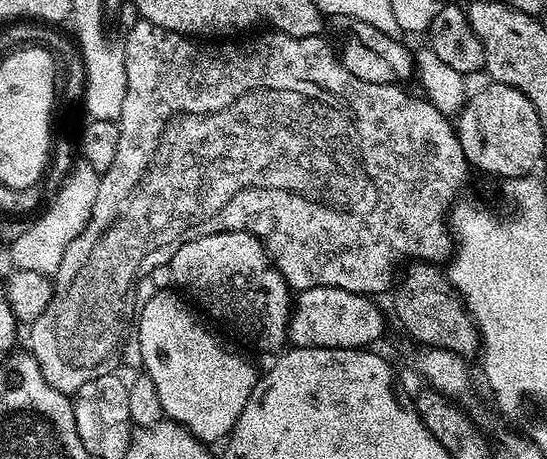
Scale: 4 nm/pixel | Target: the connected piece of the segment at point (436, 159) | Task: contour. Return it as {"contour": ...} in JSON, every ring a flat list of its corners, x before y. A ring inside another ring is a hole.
{"contour":[[137,18,137,19,136,19,136,20,135,20,135,22,136,22,136,24,134,24,134,25,133,25,133,27,132,27,132,28,130,28,130,29,129,29,129,31,128,31,128,36,126,36,126,37,125,37,125,39,124,39,124,43,123,43,123,42,122,42,122,50,123,50,123,52,124,52,124,57,125,57,125,67,126,67,126,97,125,97,125,101,124,101,124,102,123,102,123,104,122,104,122,111,121,111,121,115,120,115,120,118,119,118,119,120,118,120,118,124,119,124,119,129,120,129,120,132,119,132,119,133,118,133,118,151,117,151,117,153,116,153,116,154,115,154,115,158,114,158,114,163,113,163,113,165,111,165,111,167,110,167,110,169,107,169,107,170,106,170,106,172,104,172,104,174,101,174,101,176,100,176,100,184,99,184,99,185,98,185,98,201,94,201,94,209,93,209,93,210,92,210,92,216,91,216,91,217,90,217,90,221,89,221,89,222,88,222,88,224,87,224,87,225,86,225,86,229,82,229,82,233,78,233,78,237,74,237,74,241,70,241,70,249,66,249,66,257,62,257,62,265,61,265,61,266,60,266,60,268,59,268,59,269,57,269,57,271,56,271,56,274,55,274,55,276,54,276,54,290,53,290,53,293,52,293,52,296,51,296,51,297,50,297,50,305,46,305,46,309,42,309,42,317,38,317,38,318,37,318,37,319,35,319,35,321,33,321,33,323,31,323,31,324,30,324,30,326,29,326,29,327,28,327,28,328,27,328,27,331,28,331,28,343,26,343,26,347,27,347,27,350,29,350,29,351,31,351,31,353,32,353,32,356,33,356,33,357,34,357,34,358,35,358,35,359,36,359,36,360,37,360,37,361,38,361,38,365,39,365,39,366,40,366,40,368,41,368,41,369,42,369,42,377,46,377,46,381,50,381,50,385,54,385,54,389,58,389,58,390,59,390,59,391,60,391,60,392,62,392,62,394,63,394,63,395,66,395,66,396,69,396,69,397,72,397,72,396,75,396,75,393,76,393,76,391,77,391,77,390,78,390,78,389,82,389,82,385,86,385,86,381,94,381,94,377,102,377,102,376,103,376,103,375,111,375,111,374,113,374,113,372,115,372,115,371,116,371,116,370,117,370,117,368,116,368,116,361,117,361,117,365,118,365,118,360,119,360,119,359,120,359,120,358,121,358,121,355,122,355,122,348,123,348,123,346,124,346,124,344,125,344,125,342,126,342,126,340,127,340,127,339,128,339,128,338,129,338,129,335,130,335,130,332,131,332,131,331,132,331,132,330,133,330,133,327,134,327,134,320,135,320,135,319,136,319,136,318,137,318,137,315,138,315,138,312,137,312,137,311,136,311,136,309,135,309,135,305,134,305,134,299,135,299,135,289,136,289,136,287,137,287,137,285,139,285,139,281,140,281,140,279,141,279,141,276,143,276,143,275,144,275,144,274,145,274,145,273,156,273,156,270,158,270,158,269,159,269,159,267,164,267,164,268,167,268,167,267,168,267,168,266,169,266,169,264,171,264,171,262,172,262,172,258,173,258,173,257,174,257,174,253,178,253,178,249,182,249,182,245,186,245,186,241,194,241,194,240,195,240,195,239,201,239,201,238,202,238,202,237,210,237,210,236,211,236,211,235,213,235,213,234,214,234,214,233,222,233,222,232,223,232,223,231,242,231,242,230,246,230,246,231,251,231,251,232,252,232,252,234,253,234,253,235,256,235,256,236,258,236,258,237,259,237,259,238,260,238,260,240,262,240,262,242,263,242,263,244,264,244,264,250,265,250,265,251,267,251,267,252,268,252,268,254,269,254,269,256,270,256,270,259,271,259,271,262,272,262,272,263,273,263,273,264,274,264,274,267,275,267,275,270,277,270,277,271,281,271,281,273,282,273,282,274,284,274,284,279,285,279,285,281,287,281,287,283,288,283,288,286,289,286,289,287,291,287,291,288,292,288,292,290,293,290,293,292,296,292,296,293,299,293,299,292,302,292,302,291,305,291,305,290,306,290,306,289,310,289,310,288,311,288,311,287,337,287,337,288,338,288,338,289,346,289,346,290,347,290,347,291,353,291,353,292,354,292,354,293,358,293,358,294,359,294,359,295,367,295,367,296,369,296,369,297,380,297,380,294,382,294,382,293,383,293,383,291,388,291,388,292,391,292,391,291,392,291,392,290,393,290,393,287,394,287,394,280,395,280,395,279,396,279,396,278,397,278,397,275,398,275,398,268,399,268,399,267,400,267,400,266,401,266,401,265,404,265,404,264,407,264,407,263,408,263,408,262,409,262,409,261,419,261,419,262,422,262,422,263,431,263,431,264,433,264,433,265,440,265,440,264,443,264,443,263,444,263,444,262,445,262,445,261,448,261,448,260,451,260,451,258,452,258,452,256,453,256,453,254,454,254,454,236,453,236,453,234,452,234,452,232,451,232,451,230,450,230,450,223,449,223,449,220,448,220,448,218,449,218,449,215,450,215,450,212,451,212,451,210,452,210,452,205,453,205,453,203,455,203,455,202,456,202,456,200,457,200,457,199,459,199,459,198,461,198,461,195,462,195,462,192,463,192,463,191,460,191,460,190,462,190,462,189,463,189,463,187,464,187,464,186,466,186,466,185,467,185,467,183,468,183,468,174,470,174,470,168,469,168,469,165,468,165,468,158,467,158,467,157,466,157,466,153,462,153,462,145,461,145,461,144,460,144,460,138,458,138,458,137,457,137,457,135,456,135,456,128,455,128,455,126,454,126,454,125,453,125,453,122,452,122,452,121,451,121,451,120,450,120,450,119,449,119,449,116,446,116,446,115,444,115,444,114,443,114,443,113,442,113,442,112,441,112,441,111,440,111,440,110,439,110,439,109,437,109,437,108,436,108,436,106,434,106,434,105,433,105,433,103,429,103,429,102,428,102,428,100,427,100,427,99,425,99,425,98,423,98,423,97,417,97,417,99,411,99,411,97,410,97,410,96,408,96,408,95,407,95,407,93,406,93,406,92,404,92,404,91,403,91,403,90,404,90,404,89,405,89,405,88,404,88,404,87,403,87,403,86,400,86,400,85,397,85,397,84,395,84,395,83,387,83,387,84,386,84,386,85,374,85,374,84,373,84,373,83,371,83,371,82,370,82,370,81,358,81,358,77,354,77,354,73,350,73,350,69,346,69,346,65,342,65,342,61,341,61,341,60,340,60,340,57,339,57,339,54,338,54,338,51,337,51,337,48,336,48,336,47,335,47,335,46,333,46,333,44,332,44,332,43,331,43,331,42,329,42,329,43,330,43,330,44,328,44,328,43,327,43,327,41,326,41,326,40,327,40,327,38,325,38,325,36,324,36,324,35,315,35,315,36,314,36,314,37,302,37,302,38,301,38,301,39,299,39,299,38,298,38,298,37,290,37,290,36,289,36,289,35,282,35,282,34,279,34,279,33,264,33,264,36,262,36,262,37,261,37,261,39,248,39,248,40,246,40,246,41,245,41,245,43,236,43,236,42,240,42,240,41,224,41,224,42,220,42,220,41,193,41,193,40,192,40,192,39,191,39,191,38,189,38,189,36,187,36,187,35,180,35,180,34,179,34,179,33,177,33,177,32,176,32,176,31,171,31,171,30,170,30,170,29,162,29,162,25,154,25,154,24,153,24,153,23,151,23,151,22,150,22,150,21,146,21,146,20,145,20,145,19,142,19,142,18],[268,191,292,191,292,195,300,195,300,207,268,207,268,203,272,203,272,199,268,199]]}

